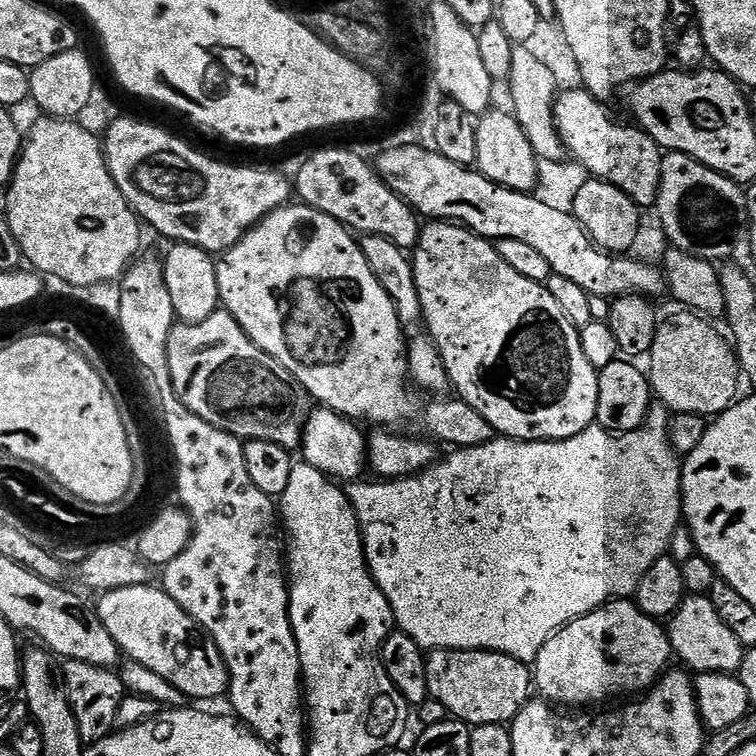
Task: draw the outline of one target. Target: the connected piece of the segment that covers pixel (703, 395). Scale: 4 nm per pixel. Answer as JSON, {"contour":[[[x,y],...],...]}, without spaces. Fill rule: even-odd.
{"contour":[[[680,310],[677,316],[657,327],[650,353],[651,391],[655,399],[673,413],[715,418],[732,407],[740,384],[742,388],[742,373],[736,353],[725,333],[720,333],[712,324],[715,323],[691,310]]]}

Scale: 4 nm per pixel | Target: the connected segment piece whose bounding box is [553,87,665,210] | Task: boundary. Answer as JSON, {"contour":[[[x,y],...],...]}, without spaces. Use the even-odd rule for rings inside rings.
{"contour":[[[585,87],[561,91],[553,106],[553,122],[564,151],[575,163],[586,168],[589,177],[605,180],[607,184],[622,189],[637,208],[651,209],[660,193],[665,153],[643,128],[631,123],[619,124],[608,113],[608,107],[605,101],[594,98]]]}

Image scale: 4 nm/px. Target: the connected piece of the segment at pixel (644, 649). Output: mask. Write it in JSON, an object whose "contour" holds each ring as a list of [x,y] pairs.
{"contour":[[[631,599],[610,600],[607,604],[603,604],[601,608],[594,609],[590,614],[579,616],[574,622],[567,624],[565,628],[559,628],[548,639],[546,646],[542,646],[542,650],[536,655],[534,661],[534,688],[545,701],[551,702],[556,706],[561,706],[560,704],[600,704],[603,700],[608,700],[611,696],[618,695],[619,692],[636,692],[635,694],[640,694],[651,688],[664,675],[669,667],[668,659],[671,661],[673,656],[672,643],[668,641],[665,625],[661,621],[642,614],[640,607]]]}

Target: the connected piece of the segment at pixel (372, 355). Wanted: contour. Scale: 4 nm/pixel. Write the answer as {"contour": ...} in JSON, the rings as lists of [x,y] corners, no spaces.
{"contour":[[[289,202],[283,208],[274,210],[269,216],[258,221],[252,231],[247,232],[233,248],[228,249],[216,260],[216,277],[218,278],[218,290],[220,291],[220,302],[223,311],[228,312],[236,319],[238,326],[242,326],[242,330],[246,330],[246,334],[263,352],[270,354],[270,358],[278,361],[295,378],[297,385],[307,395],[309,392],[316,399],[315,403],[317,405],[326,407],[330,411],[338,413],[339,416],[346,416],[353,422],[369,420],[370,423],[376,424],[372,426],[387,426],[392,430],[399,429],[399,424],[417,424],[422,431],[429,432],[429,434],[424,434],[429,437],[437,436],[442,443],[452,444],[448,446],[453,449],[482,446],[483,444],[489,444],[494,438],[490,422],[486,422],[486,418],[482,418],[482,414],[478,414],[478,410],[474,410],[474,406],[470,406],[465,400],[459,398],[451,398],[452,400],[432,398],[429,399],[432,400],[429,404],[424,404],[423,398],[425,399],[425,397],[419,391],[410,387],[406,336],[404,340],[406,332],[400,325],[398,314],[395,313],[395,304],[383,288],[382,283],[371,272],[370,263],[363,256],[363,250],[360,249],[357,237],[326,213],[319,212],[318,209],[312,208],[303,202]]]}

